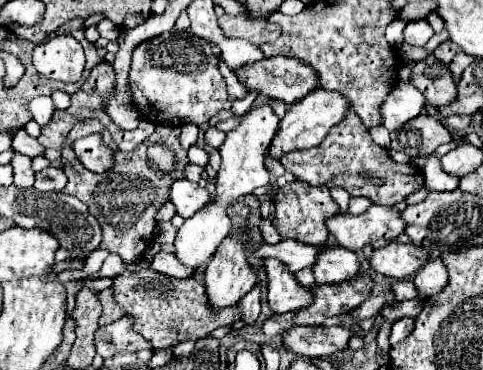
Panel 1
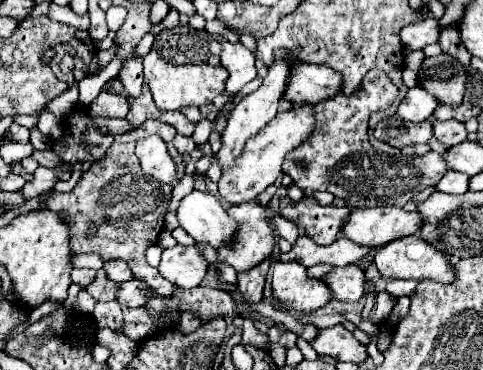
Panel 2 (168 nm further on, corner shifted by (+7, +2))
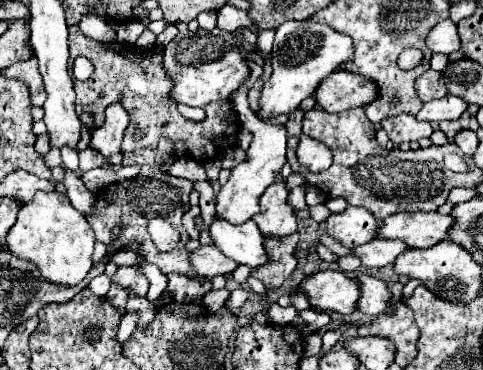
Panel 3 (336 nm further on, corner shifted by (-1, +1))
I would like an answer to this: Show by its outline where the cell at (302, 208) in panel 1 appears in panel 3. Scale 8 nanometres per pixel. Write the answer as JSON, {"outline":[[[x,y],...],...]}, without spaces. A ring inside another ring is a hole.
{"outline":[[[348,206],[340,214],[330,214],[324,222],[326,232],[346,248],[356,248],[376,238],[376,226],[380,222],[372,214],[358,206]]]}

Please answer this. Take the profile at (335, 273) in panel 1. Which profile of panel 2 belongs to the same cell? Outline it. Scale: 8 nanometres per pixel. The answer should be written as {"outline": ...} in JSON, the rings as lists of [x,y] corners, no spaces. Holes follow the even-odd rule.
{"outline":[[[358,265],[334,267],[326,277],[324,283],[332,289],[332,295],[344,303],[356,303],[364,297],[364,271]]]}

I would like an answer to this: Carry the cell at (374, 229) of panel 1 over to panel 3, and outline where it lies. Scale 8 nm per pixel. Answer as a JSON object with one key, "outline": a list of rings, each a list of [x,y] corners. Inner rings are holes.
{"outline":[[[400,212],[378,226],[378,238],[402,240],[410,248],[426,248],[444,240],[452,226],[450,216],[438,212]]]}

